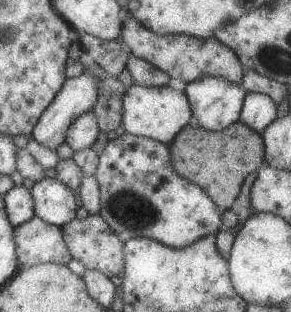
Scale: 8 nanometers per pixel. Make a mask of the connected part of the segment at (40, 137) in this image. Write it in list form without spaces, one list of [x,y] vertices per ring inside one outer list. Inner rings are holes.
[[[83,73],[78,77],[68,78],[41,115],[31,134],[34,141],[56,151],[61,143],[66,143],[66,132],[70,124],[83,113],[93,111],[97,97],[99,87],[93,75]]]

